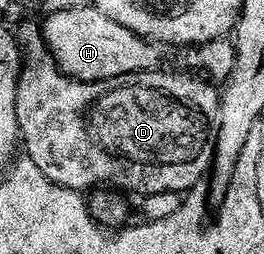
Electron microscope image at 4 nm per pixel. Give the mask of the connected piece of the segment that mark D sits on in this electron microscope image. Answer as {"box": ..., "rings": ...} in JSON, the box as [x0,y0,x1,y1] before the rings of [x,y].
{"box":[16,21,222,199],"rings":[[[32,21],[26,22],[21,27],[20,33],[18,29],[18,40],[23,61],[20,70],[20,82],[16,88],[16,110],[18,111],[18,123],[20,124],[20,137],[22,138],[23,148],[24,145],[28,148],[27,160],[34,162],[38,167],[38,171],[42,171],[42,175],[46,175],[46,179],[50,179],[67,189],[96,191],[101,187],[111,187],[113,190],[123,191],[125,194],[141,193],[140,197],[145,199],[163,193],[187,194],[201,184],[200,180],[203,177],[205,180],[209,176],[216,155],[216,134],[218,132],[220,102],[222,100],[221,90],[211,80],[200,75],[193,75],[188,71],[168,74],[164,74],[164,71],[149,71],[122,75],[118,79],[110,79],[109,81],[75,81],[73,77],[68,77],[65,73],[60,72],[60,66],[56,64],[55,58],[52,57],[52,52],[44,41],[44,30],[39,24],[36,23],[35,25]]]}

